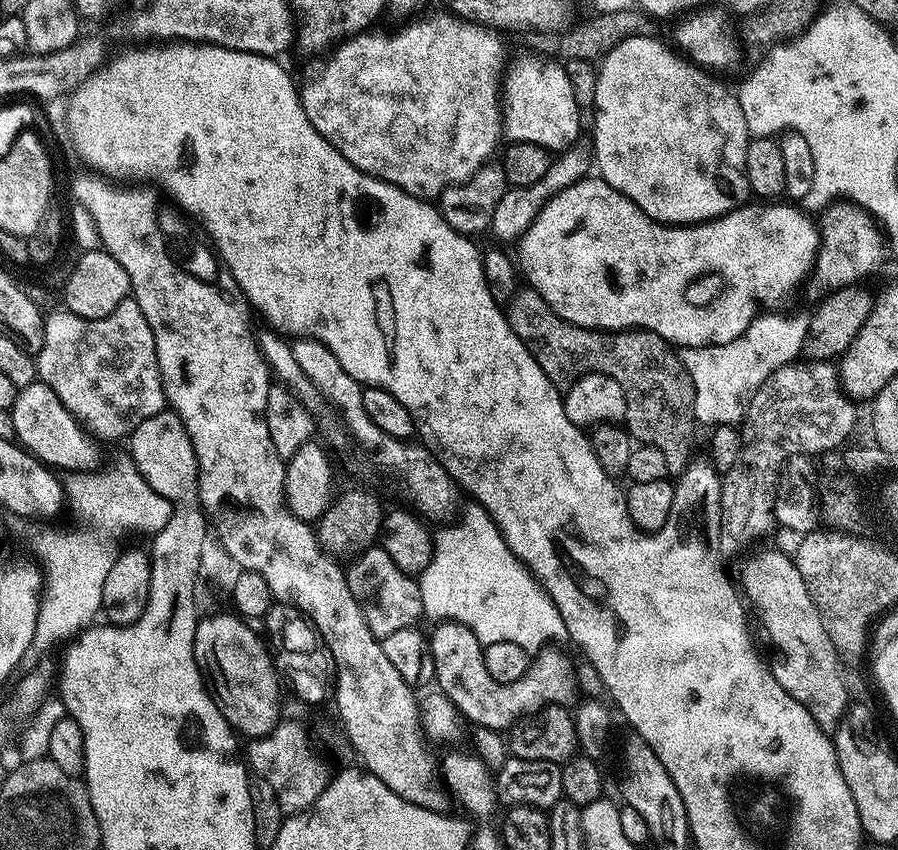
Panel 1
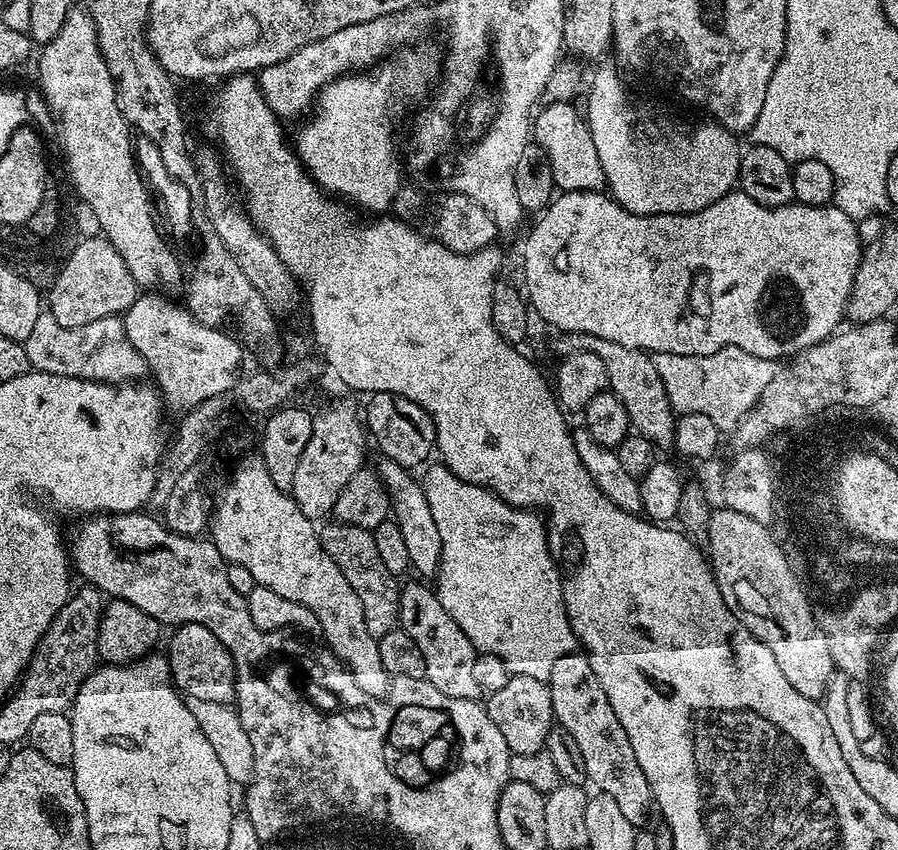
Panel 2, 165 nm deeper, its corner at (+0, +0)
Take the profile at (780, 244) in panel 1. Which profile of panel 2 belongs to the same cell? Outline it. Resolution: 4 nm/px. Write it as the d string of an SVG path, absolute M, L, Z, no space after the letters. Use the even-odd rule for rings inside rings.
M597 190L594 192L560 192L559 195L557 195L555 199L553 199L551 203L543 209L543 212L544 217L533 226L532 233L529 234L528 241L524 244L525 285L523 284L523 287L526 289L526 300L530 305L531 311L535 313L535 315L537 312L537 314L541 316L537 317L539 317L539 319L543 321L549 329L556 328L555 331L557 333L577 332L578 334L593 336L594 338L604 338L606 342L614 342L618 346L626 346L627 348L637 348L640 352L646 352L649 354L661 352L662 354L682 354L683 356L705 356L706 354L714 354L723 348L741 348L750 354L754 354L758 358L766 358L767 360L780 362L785 358L791 358L795 356L797 352L801 352L803 348L810 348L815 344L828 339L829 336L833 335L833 333L841 327L840 319L842 321L845 319L848 299L852 297L852 283L854 282L856 271L860 265L862 239L860 240L860 232L856 229L859 228L857 221L852 220L841 208L835 206L819 208L818 206L806 206L805 204L797 204L793 202L786 206L782 206L781 208L767 208L758 202L754 202L754 198L750 198L745 192L733 190L727 192L718 202L714 202L710 206L706 206L697 212L675 212L674 214L658 214L657 216L639 216L638 214L625 210L617 200L612 199L611 195ZM764 304L788 304L788 316L776 316L773 320L767 320L767 318L764 317Z

